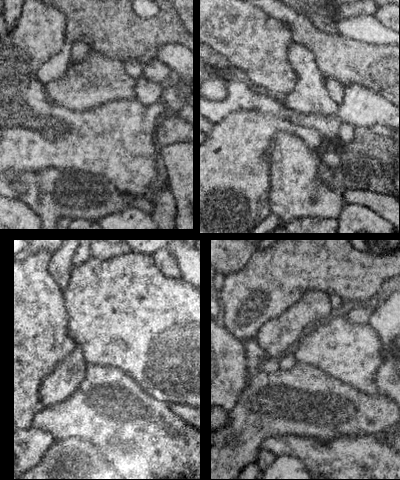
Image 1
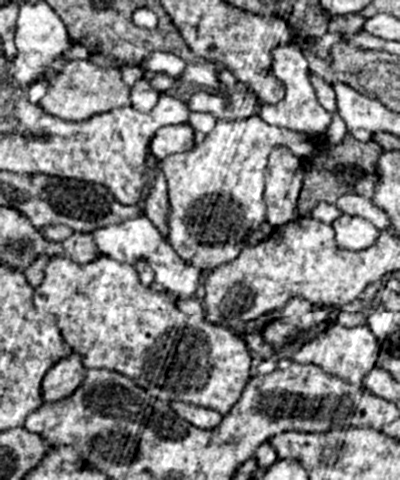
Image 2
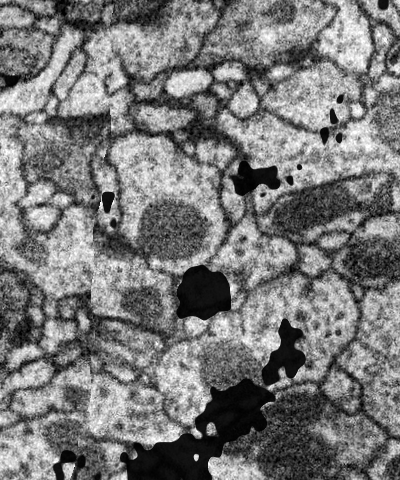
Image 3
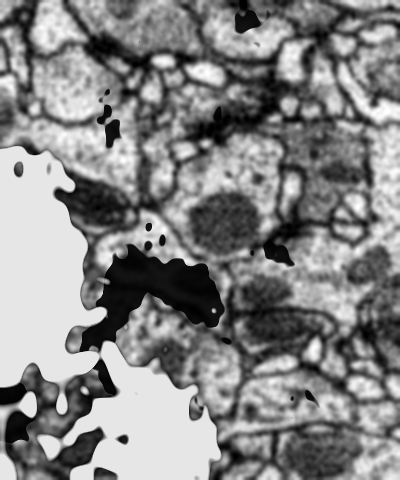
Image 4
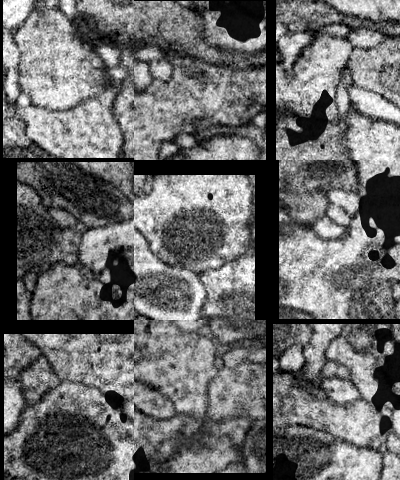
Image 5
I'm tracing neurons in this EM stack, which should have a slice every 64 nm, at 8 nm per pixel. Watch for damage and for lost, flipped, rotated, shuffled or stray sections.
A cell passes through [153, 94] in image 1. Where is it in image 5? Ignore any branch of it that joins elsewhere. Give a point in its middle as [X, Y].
[141, 74]

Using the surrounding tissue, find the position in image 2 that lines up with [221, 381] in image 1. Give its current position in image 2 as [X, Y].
[221, 382]

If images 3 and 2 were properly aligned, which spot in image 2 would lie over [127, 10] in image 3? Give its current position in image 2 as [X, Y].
[260, 0]

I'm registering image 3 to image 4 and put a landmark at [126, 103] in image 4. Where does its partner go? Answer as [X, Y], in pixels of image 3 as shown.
[270, 110]

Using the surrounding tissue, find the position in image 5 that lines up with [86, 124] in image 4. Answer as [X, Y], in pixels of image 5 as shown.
[74, 112]

